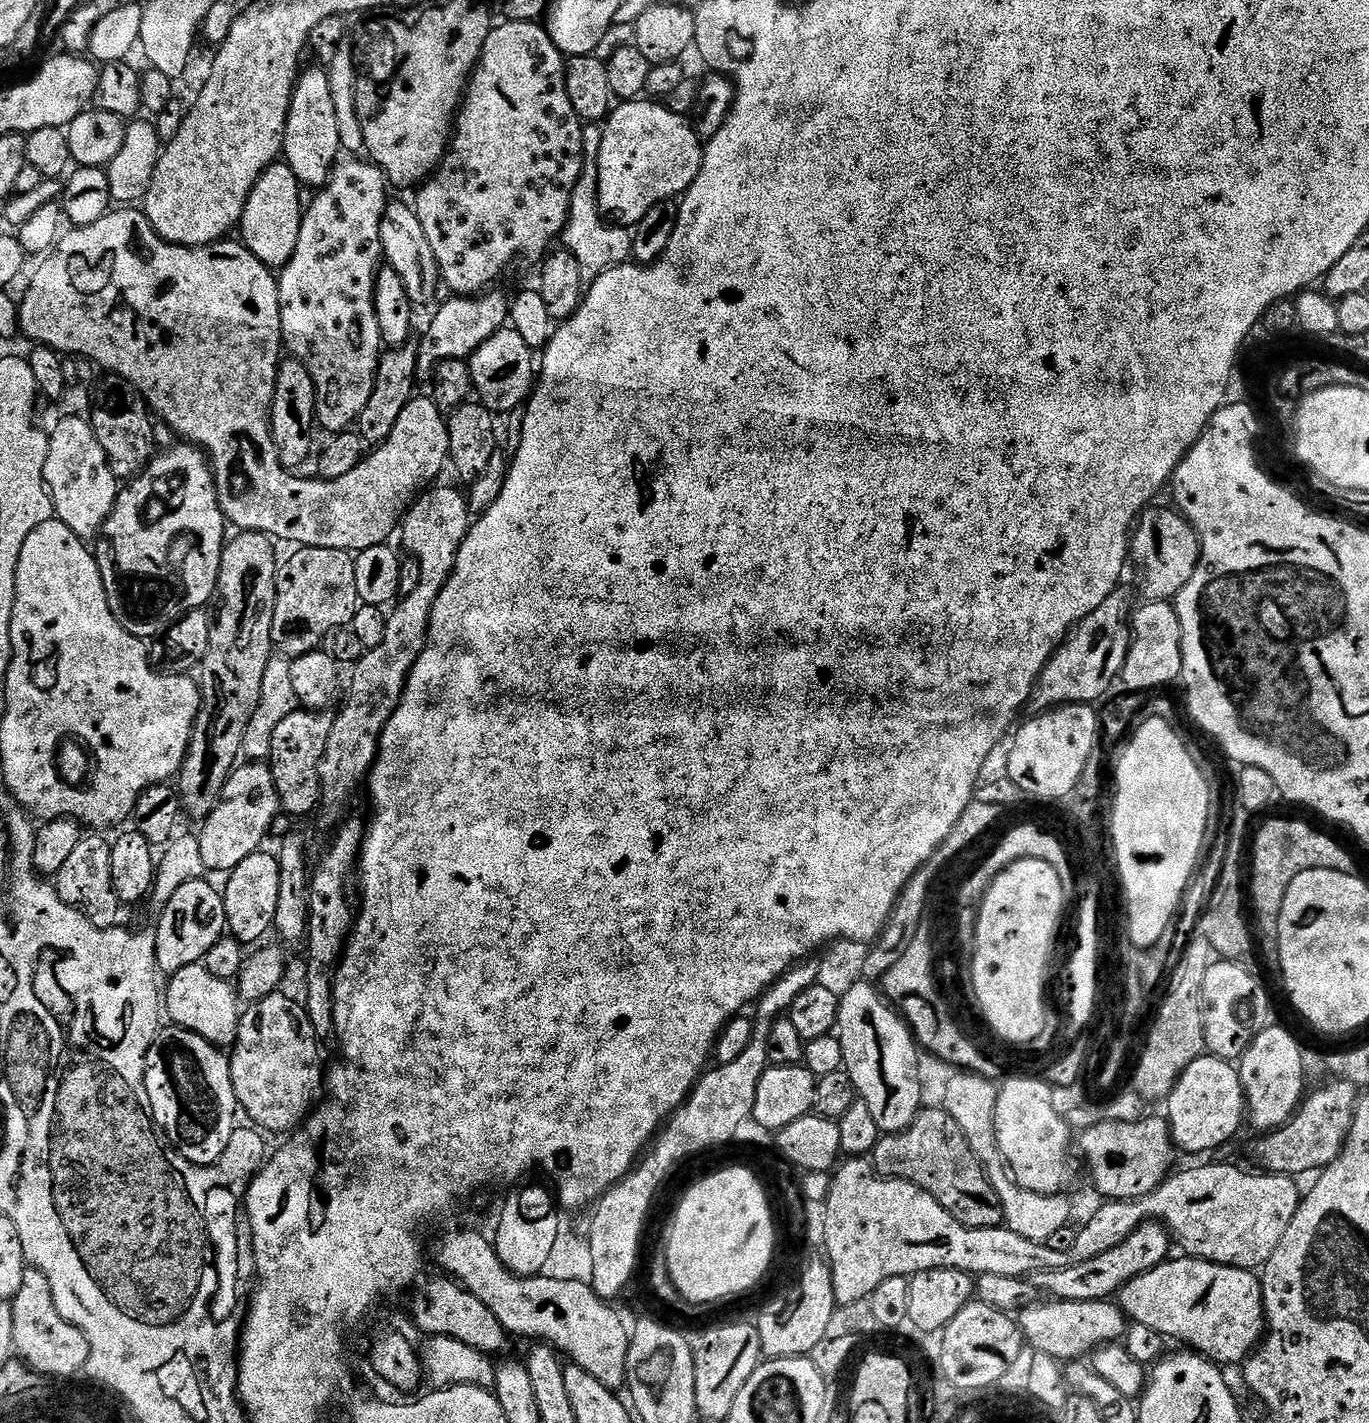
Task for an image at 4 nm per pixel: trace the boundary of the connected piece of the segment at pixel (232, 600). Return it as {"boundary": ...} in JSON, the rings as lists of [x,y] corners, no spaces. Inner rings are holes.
{"boundary":[[[241,531],[224,545],[220,573],[216,579],[216,616],[211,617],[210,646],[206,650],[202,663],[199,665],[198,687],[200,690],[200,713],[196,715],[196,724],[192,728],[192,737],[188,743],[188,752],[178,773],[178,791],[183,811],[188,812],[197,822],[208,819],[220,803],[224,788],[230,782],[228,776],[236,759],[241,759],[240,747],[244,741],[246,730],[250,726],[250,718],[260,705],[262,694],[262,674],[266,674],[266,662],[274,654],[272,646],[272,623],[274,622],[274,602],[276,601],[276,548],[273,537],[263,532]]]}

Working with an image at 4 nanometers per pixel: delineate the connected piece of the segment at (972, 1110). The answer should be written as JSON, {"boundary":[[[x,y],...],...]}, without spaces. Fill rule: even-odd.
{"boundary":[[[957,1071],[946,1084],[946,1109],[958,1122],[970,1150],[980,1159],[980,1168],[988,1177],[988,1187],[998,1199],[998,1207],[1004,1211],[1003,1223],[1014,1234],[1030,1238],[1030,1242],[1039,1244],[1047,1242],[1057,1230],[1069,1227],[1072,1216],[1072,1204],[1067,1195],[1043,1196],[1026,1190],[1008,1169],[1008,1163],[1002,1158],[994,1130],[994,1110],[996,1109],[997,1085],[985,1076],[971,1071]]]}

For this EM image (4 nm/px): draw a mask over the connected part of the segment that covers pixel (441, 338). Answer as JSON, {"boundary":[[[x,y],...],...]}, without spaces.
{"boundary":[[[488,290],[483,294],[475,296],[453,295],[432,316],[424,337],[418,340],[418,351],[416,354],[416,371],[421,377],[431,377],[436,368],[444,360],[465,360],[475,354],[478,346],[486,342],[501,328],[509,323],[509,297],[504,297],[497,290]]]}

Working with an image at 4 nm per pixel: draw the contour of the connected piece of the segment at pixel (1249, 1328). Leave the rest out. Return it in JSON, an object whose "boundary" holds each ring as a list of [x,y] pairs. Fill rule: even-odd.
{"boundary":[[[1169,1258],[1154,1270],[1134,1278],[1125,1284],[1118,1293],[1118,1305],[1127,1319],[1133,1324],[1150,1326],[1166,1338],[1172,1336],[1181,1340],[1193,1352],[1199,1352],[1214,1364],[1243,1365],[1244,1361],[1256,1351],[1264,1339],[1266,1321],[1264,1318],[1264,1285],[1255,1271],[1246,1268],[1231,1268],[1225,1264],[1215,1264],[1209,1260],[1195,1258]]]}

